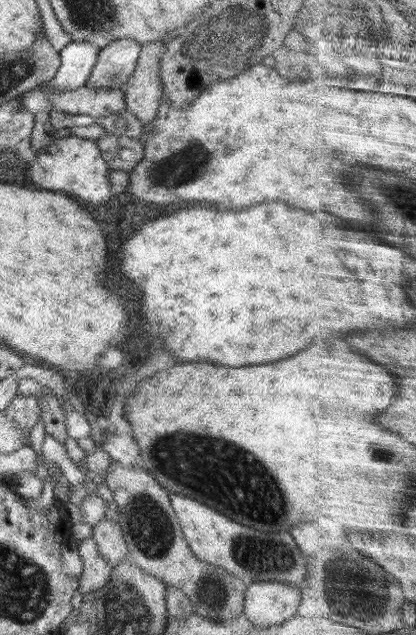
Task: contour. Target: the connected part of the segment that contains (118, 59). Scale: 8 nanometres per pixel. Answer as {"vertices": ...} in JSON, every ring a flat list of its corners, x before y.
{"vertices":[[134,40,112,41,108,47,99,51,86,86,97,90,124,88,134,75,141,47]]}

